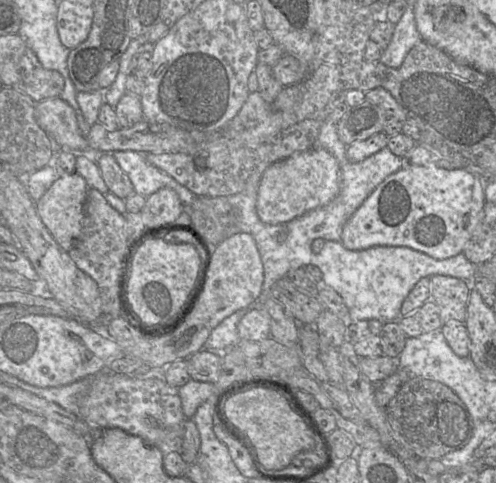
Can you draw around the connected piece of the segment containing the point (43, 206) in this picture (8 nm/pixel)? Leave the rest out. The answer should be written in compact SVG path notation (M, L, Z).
M78 173L60 176L35 203L44 225L58 245L65 251L69 251L74 246L80 235L88 189L86 180Z

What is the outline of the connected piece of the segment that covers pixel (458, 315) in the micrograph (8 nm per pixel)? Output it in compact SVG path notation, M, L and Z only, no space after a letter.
M442 275L430 277L430 300L437 305L443 324L465 323L470 290L469 281Z

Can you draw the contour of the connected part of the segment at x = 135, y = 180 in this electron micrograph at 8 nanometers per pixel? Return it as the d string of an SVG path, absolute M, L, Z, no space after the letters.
M128 150L112 153L113 158L130 178L134 193L148 197L161 188L169 188L176 192L184 206L191 205L196 196L173 177L148 163L145 155Z

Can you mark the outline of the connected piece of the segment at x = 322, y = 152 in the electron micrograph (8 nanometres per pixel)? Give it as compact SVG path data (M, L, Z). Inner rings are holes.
M315 146L272 164L258 185L256 211L260 220L277 225L293 220L333 201L341 189L339 164L327 150Z

